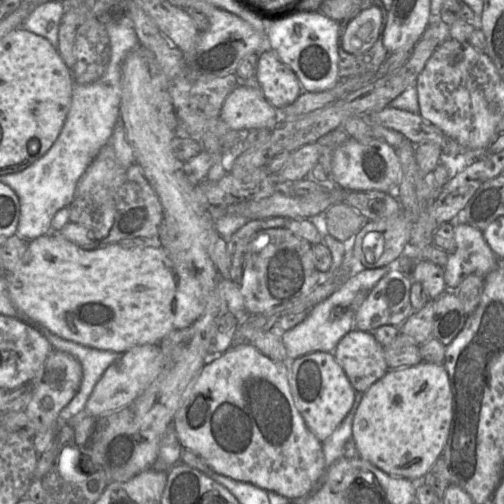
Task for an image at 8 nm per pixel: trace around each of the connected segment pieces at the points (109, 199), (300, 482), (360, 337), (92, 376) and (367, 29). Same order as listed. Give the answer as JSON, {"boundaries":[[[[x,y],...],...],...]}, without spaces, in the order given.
{"boundaries":[[[[137,163],[120,168],[111,180],[97,185],[86,195],[76,197],[67,208],[69,222],[87,227],[101,246],[128,238],[156,241],[163,218],[160,200]]],[[[234,343],[220,357],[214,359],[201,369],[188,393],[185,394],[184,401],[174,415],[173,426],[181,445],[184,448],[199,453],[214,472],[236,481],[253,484],[266,492],[275,492],[289,500],[310,495],[323,479],[327,469],[322,442],[308,429],[303,417],[295,406],[288,383],[287,363],[270,359],[250,343]]],[[[355,327],[344,335],[333,355],[358,393],[364,393],[389,370],[384,356],[384,347],[371,332]]],[[[42,328],[40,332],[48,339],[53,349],[67,352],[74,356],[82,366],[83,378],[79,391],[59,414],[60,423],[68,422],[73,416],[85,410],[86,402],[106,369],[119,360],[123,353],[99,350],[61,338]]],[[[376,6],[369,7],[361,11],[355,18],[350,16],[340,22],[339,36],[340,45],[350,54],[358,55],[369,50],[377,41],[380,27],[382,25],[382,13]]]]}

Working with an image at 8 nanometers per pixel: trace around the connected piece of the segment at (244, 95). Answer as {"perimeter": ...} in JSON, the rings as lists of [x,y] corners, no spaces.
{"perimeter":[[[238,84],[225,99],[220,118],[237,132],[253,128],[271,130],[277,123],[277,110],[257,85]]]}

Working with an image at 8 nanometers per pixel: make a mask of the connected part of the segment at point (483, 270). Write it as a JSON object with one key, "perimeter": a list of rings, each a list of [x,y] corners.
{"perimeter":[[[455,217],[449,223],[454,228],[456,248],[448,252],[443,272],[447,290],[454,291],[471,274],[485,278],[501,260],[490,249],[480,230],[456,221]]]}

